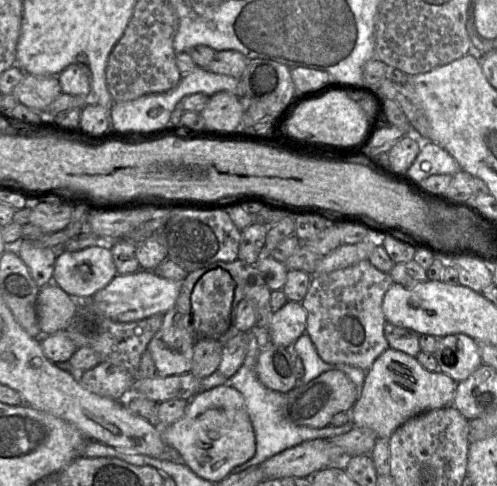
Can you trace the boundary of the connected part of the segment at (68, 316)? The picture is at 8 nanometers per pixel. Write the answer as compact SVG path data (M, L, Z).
M55 283L40 288L36 312L42 335L68 327L77 308L77 301Z

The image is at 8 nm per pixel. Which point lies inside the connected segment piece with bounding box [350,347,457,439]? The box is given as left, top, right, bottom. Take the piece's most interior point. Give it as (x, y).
(397, 387)

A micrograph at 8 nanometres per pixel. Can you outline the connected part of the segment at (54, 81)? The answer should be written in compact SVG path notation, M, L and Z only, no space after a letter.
M26 74L12 94L19 103L36 112L44 112L61 93L57 75Z

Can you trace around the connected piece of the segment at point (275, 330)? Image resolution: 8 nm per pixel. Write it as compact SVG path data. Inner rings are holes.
M287 301L272 315L268 333L273 345L288 347L306 330L307 313L301 302Z

